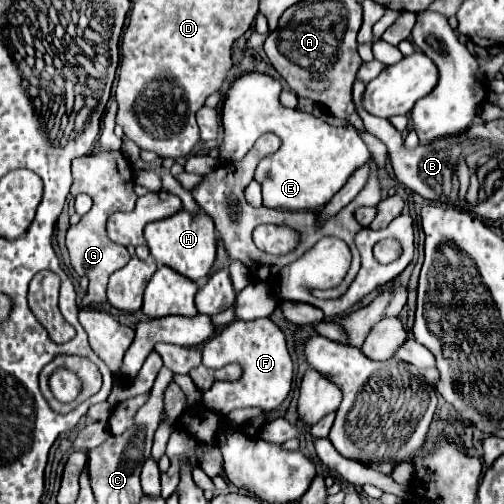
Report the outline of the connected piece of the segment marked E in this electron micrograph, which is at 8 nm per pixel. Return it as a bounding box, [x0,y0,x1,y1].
[220,71,370,211]

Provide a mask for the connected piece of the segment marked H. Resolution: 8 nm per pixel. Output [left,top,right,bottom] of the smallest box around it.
[144,211,216,281]

